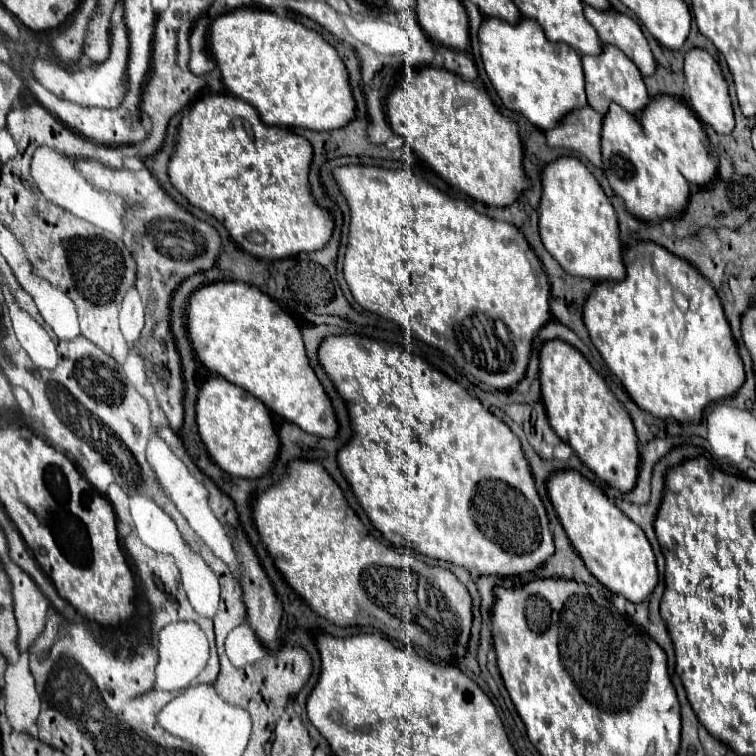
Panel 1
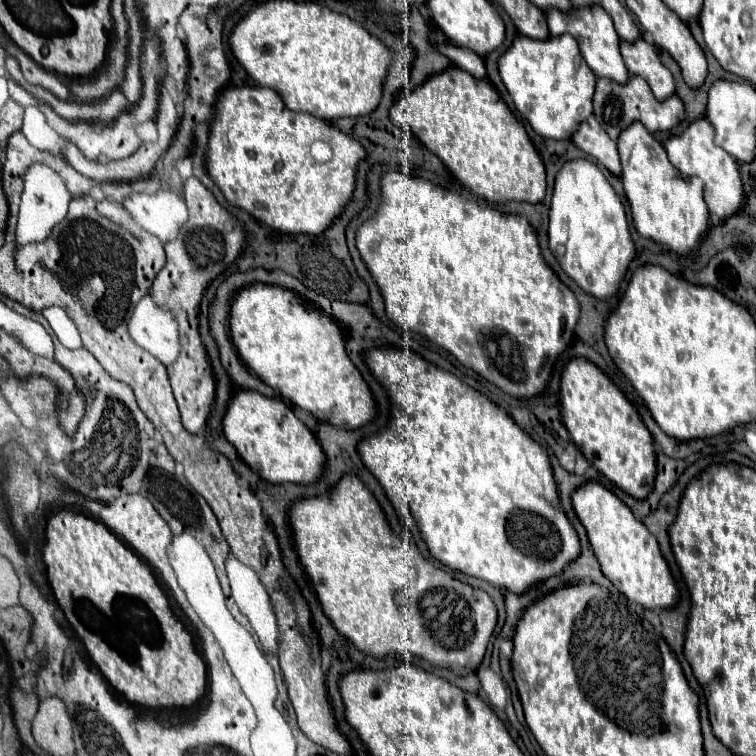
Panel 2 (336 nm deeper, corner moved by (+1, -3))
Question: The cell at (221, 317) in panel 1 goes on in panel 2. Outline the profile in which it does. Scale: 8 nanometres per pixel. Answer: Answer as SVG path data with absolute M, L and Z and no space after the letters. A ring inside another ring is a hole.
M268 284L240 290L230 310L230 332L246 366L318 420L354 430L376 416L374 396L346 352L346 338L338 322L320 308L308 308L296 292Z

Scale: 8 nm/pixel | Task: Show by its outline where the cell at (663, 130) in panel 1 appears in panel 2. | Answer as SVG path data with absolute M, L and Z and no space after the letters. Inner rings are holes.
M706 118L692 122L680 136L672 136L664 144L664 148L668 152L670 162L680 170L682 176L698 176L704 180L706 184L704 198L706 198L710 214L716 220L726 220L742 210L744 188L742 188L740 172L738 172L738 162L714 144L714 126Z

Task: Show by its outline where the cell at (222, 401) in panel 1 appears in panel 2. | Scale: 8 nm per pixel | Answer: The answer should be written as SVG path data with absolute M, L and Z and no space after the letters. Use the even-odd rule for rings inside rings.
M240 390L228 404L224 420L224 434L226 438L236 446L238 454L246 460L246 464L258 472L264 480L272 482L272 484L284 484L284 482L292 482L292 484L314 484L320 480L322 476L322 468L326 466L326 454L322 452L322 446L318 444L318 438L296 418L296 414L292 412L292 408L288 404L284 404L278 398L268 398L256 390Z

